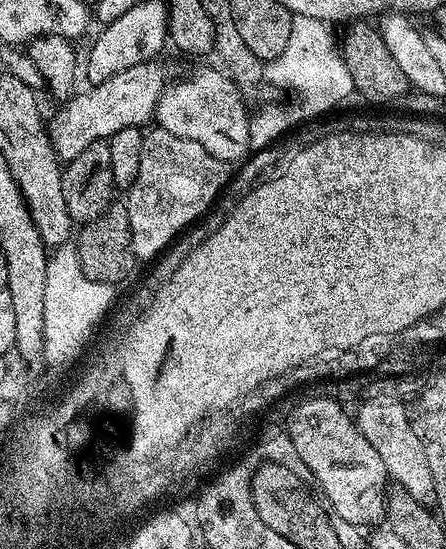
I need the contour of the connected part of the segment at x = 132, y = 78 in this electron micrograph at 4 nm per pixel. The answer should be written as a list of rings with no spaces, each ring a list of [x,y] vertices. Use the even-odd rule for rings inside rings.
[[[150,59],[145,64],[137,64],[120,74],[110,76],[104,82],[87,87],[87,92],[75,91],[61,106],[62,109],[54,116],[54,121],[49,121],[48,135],[54,151],[62,162],[68,162],[76,158],[76,154],[81,154],[92,142],[97,140],[109,141],[116,130],[133,128],[135,126],[146,126],[154,120],[154,111],[158,105],[158,100],[162,97],[162,89],[167,87],[166,72],[158,65],[157,59]]]

